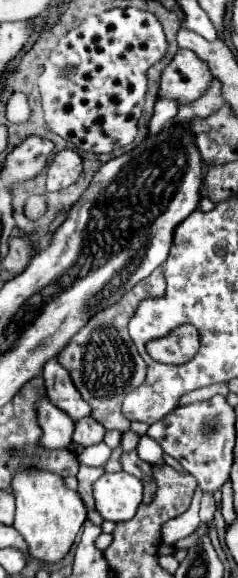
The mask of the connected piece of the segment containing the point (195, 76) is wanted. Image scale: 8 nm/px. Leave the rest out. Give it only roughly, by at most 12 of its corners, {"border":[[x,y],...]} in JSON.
{"border":[[178,49],[162,71],[160,97],[190,103],[212,81],[204,61]]}

